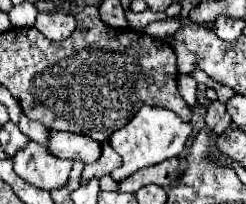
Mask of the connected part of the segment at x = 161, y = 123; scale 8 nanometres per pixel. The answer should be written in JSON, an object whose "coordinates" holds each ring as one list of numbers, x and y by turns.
{"coordinates":[[142,106,138,110,138,114,124,128,116,130,110,136,112,148,122,156,122,166,112,172,112,178,118,182,118,180,134,174,140,168,154,166,168,158,178,156,184,150,190,134,192,134,190,122,180,120,176,114,172,114,172,110,164,110,164,108,156,108,156,106]]}

